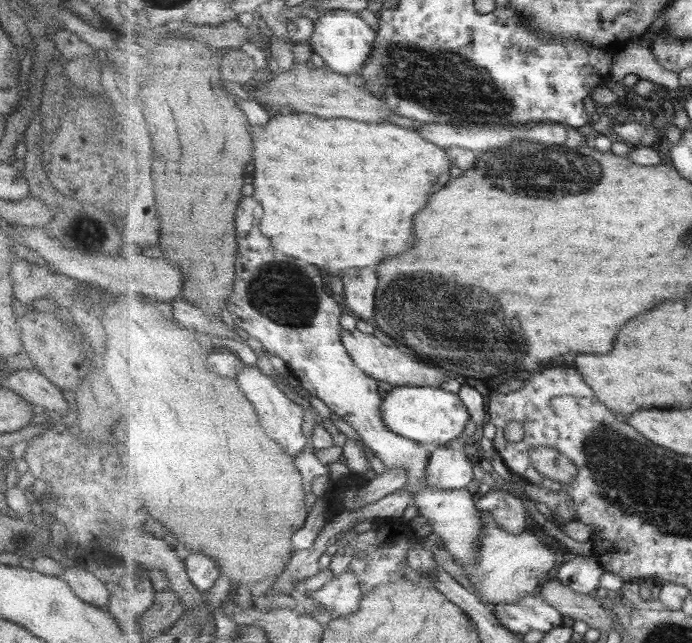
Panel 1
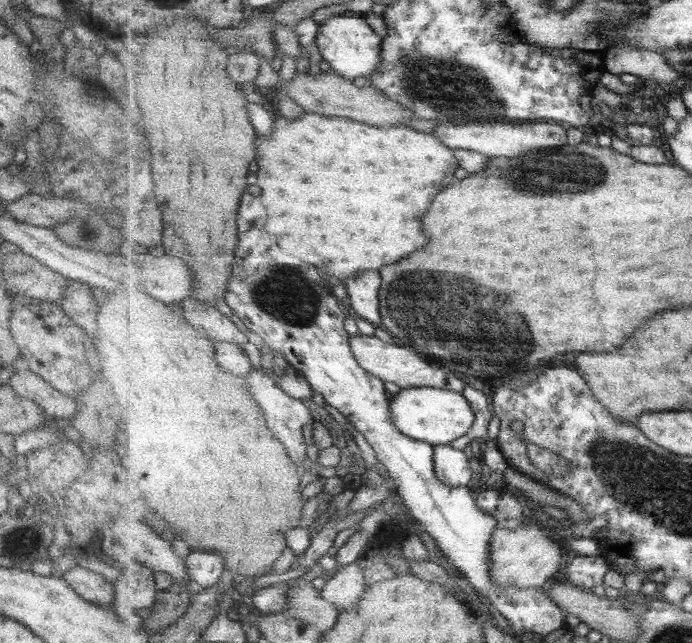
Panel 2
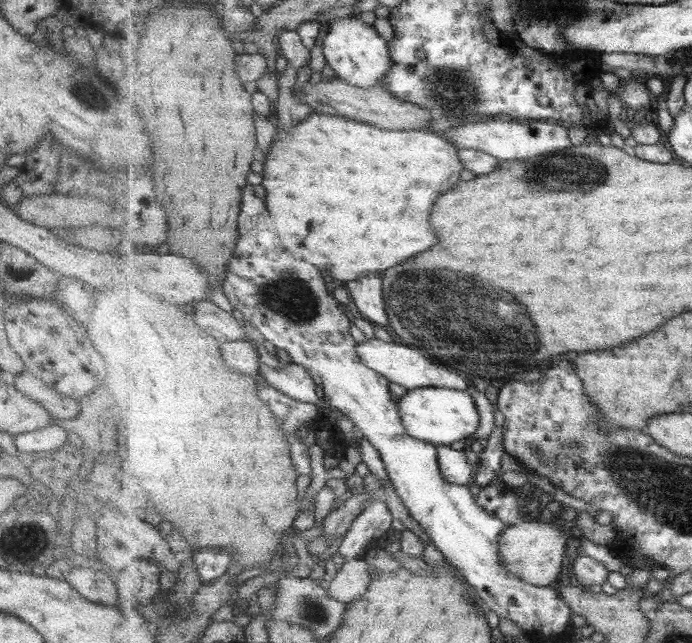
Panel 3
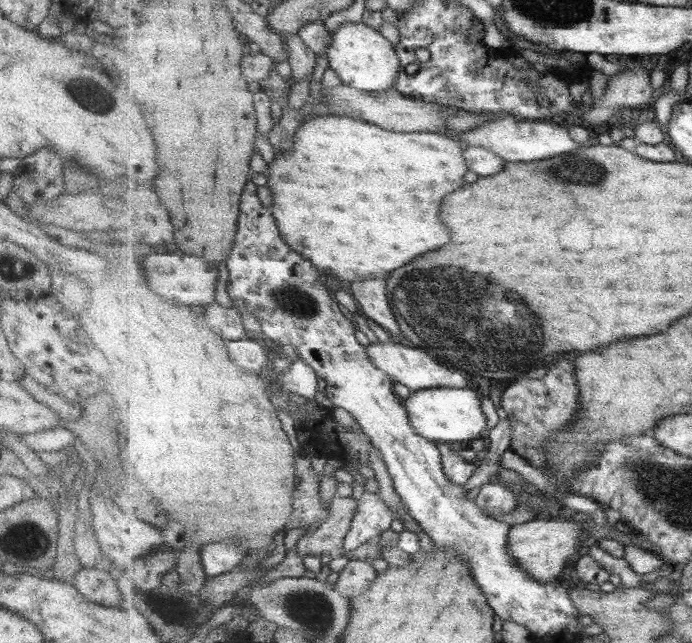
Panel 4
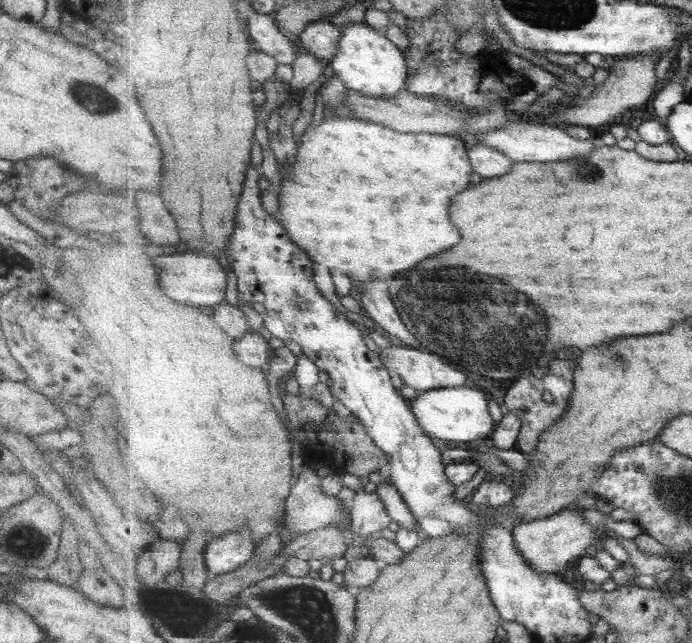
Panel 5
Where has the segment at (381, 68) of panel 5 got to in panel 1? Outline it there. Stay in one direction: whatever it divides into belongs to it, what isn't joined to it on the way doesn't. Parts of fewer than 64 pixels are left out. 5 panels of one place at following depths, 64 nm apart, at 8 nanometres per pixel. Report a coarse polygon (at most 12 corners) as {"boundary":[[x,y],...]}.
{"boundary":[[355,12],[315,20],[313,52],[355,77],[371,58],[377,31]]}

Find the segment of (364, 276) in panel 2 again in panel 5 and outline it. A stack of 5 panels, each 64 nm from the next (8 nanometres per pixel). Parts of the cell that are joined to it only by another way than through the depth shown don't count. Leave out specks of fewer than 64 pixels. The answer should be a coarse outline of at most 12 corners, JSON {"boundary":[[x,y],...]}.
{"boundary":[[388,281],[361,284],[362,313],[407,347],[423,350],[408,330]]}

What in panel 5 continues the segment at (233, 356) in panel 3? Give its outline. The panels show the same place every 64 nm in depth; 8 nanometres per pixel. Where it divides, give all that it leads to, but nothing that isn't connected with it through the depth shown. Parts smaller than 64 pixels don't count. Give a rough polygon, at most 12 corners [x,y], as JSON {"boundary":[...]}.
{"boundary":[[252,331],[233,349],[242,364],[261,369],[275,344]]}

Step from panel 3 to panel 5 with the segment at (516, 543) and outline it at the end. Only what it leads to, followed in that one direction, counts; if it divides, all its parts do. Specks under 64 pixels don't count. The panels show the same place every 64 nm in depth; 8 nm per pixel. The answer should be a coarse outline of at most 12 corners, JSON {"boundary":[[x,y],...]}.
{"boundary":[[583,510],[518,524],[517,548],[533,568],[563,573],[605,535]]}

